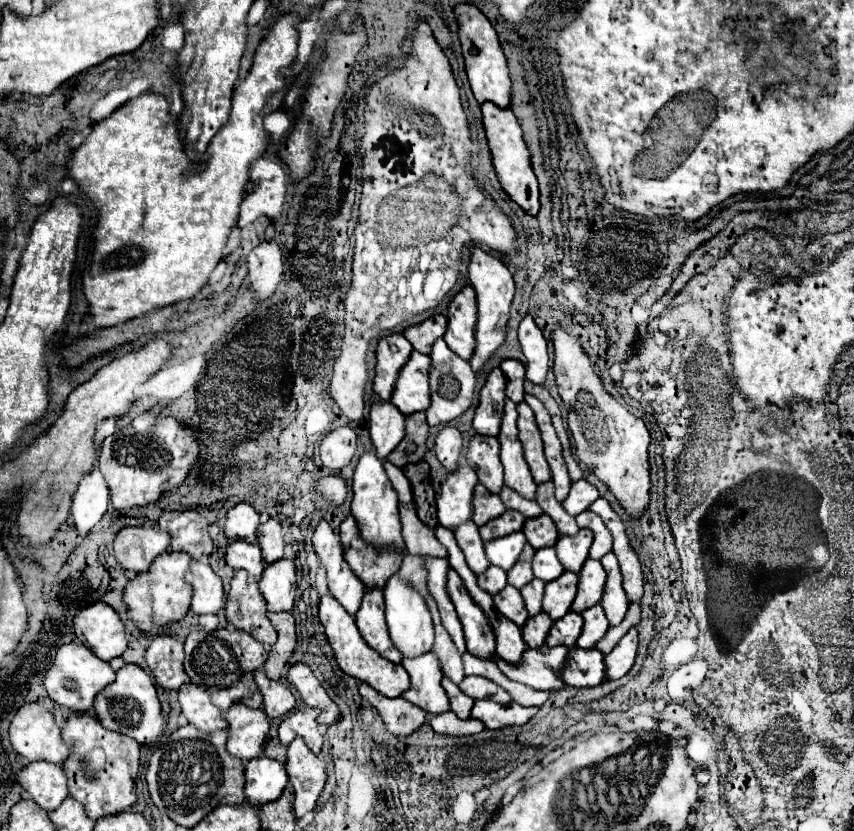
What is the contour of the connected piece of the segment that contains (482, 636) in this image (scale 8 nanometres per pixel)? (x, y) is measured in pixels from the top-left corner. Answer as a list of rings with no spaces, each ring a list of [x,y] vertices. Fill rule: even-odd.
[[[449,568],[447,572],[447,592],[463,624],[467,650],[487,660],[491,654],[495,654],[493,628],[489,626],[489,620],[483,614],[483,610],[477,608],[477,604],[471,600],[469,592],[463,588],[463,582],[459,580],[459,574],[453,568]]]

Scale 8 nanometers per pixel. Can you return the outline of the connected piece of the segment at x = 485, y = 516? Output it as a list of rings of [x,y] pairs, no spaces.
[[[483,484],[475,486],[473,492],[473,522],[477,526],[487,524],[487,520],[493,520],[493,516],[501,516],[501,512],[505,510],[505,504],[499,500],[499,494],[489,492],[487,488],[483,488]]]

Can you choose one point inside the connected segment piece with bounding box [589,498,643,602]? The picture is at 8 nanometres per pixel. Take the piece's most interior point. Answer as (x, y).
(630, 566)

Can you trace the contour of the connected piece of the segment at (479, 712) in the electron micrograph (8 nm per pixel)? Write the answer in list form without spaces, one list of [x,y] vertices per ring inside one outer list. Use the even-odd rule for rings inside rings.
[[[477,700],[471,716],[481,720],[485,724],[485,728],[499,730],[499,728],[507,728],[507,726],[527,724],[537,714],[537,710],[539,708],[525,708],[515,702],[505,706],[505,704],[497,704],[493,700]]]

